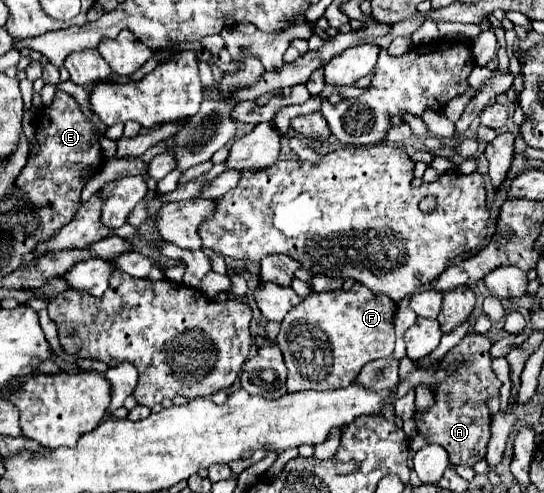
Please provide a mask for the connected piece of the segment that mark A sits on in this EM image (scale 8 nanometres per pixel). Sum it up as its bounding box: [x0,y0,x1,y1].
[416,333,500,467]

